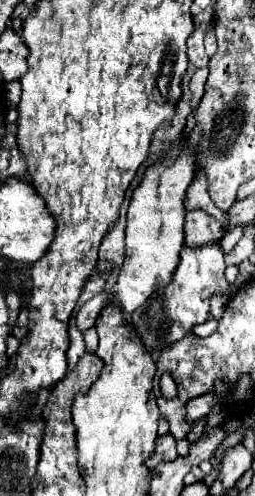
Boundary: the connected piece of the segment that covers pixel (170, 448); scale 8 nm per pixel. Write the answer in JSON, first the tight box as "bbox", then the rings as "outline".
{"bbox":[148,434,178,468],"outline":[[[164,434],[156,440],[156,450],[154,454],[150,456],[150,462],[148,466],[150,468],[156,468],[160,462],[172,462],[172,458],[176,458],[178,452],[176,452],[176,440],[172,434]]]}

